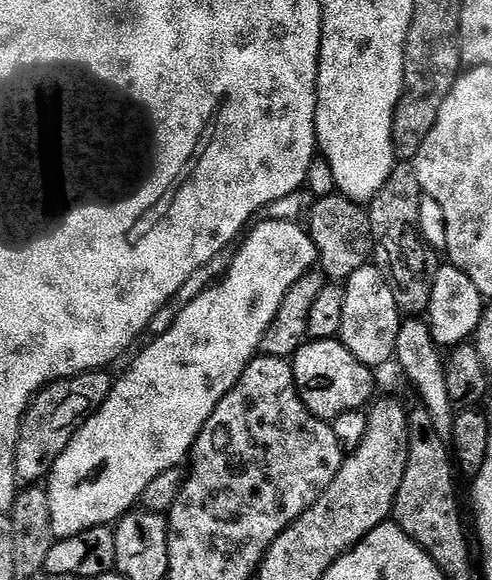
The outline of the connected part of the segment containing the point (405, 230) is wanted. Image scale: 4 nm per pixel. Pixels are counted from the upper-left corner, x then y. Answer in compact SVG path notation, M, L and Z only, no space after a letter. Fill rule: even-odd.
M398 166L368 204L371 220L368 235L372 241L373 263L386 279L399 313L414 318L421 317L429 309L432 279L432 264L426 261L428 248L417 226L419 203L420 189L413 167Z

